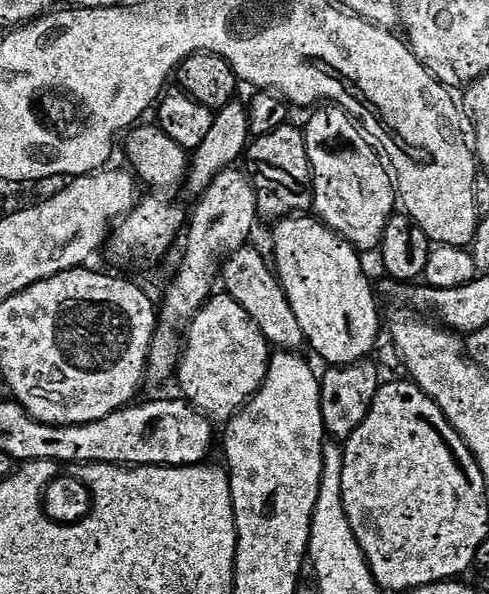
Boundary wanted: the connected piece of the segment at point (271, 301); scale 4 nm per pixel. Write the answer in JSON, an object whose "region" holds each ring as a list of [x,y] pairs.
{"region":[[[254,245],[241,247],[236,254],[221,264],[220,283],[221,286],[226,286],[223,287],[225,294],[231,295],[236,305],[240,305],[240,309],[244,309],[248,317],[252,317],[252,321],[271,348],[298,351],[306,343],[304,329],[300,329],[300,320],[297,319],[296,313],[292,313],[292,305],[284,293],[282,282],[278,280],[271,260],[267,256],[265,259]]]}

